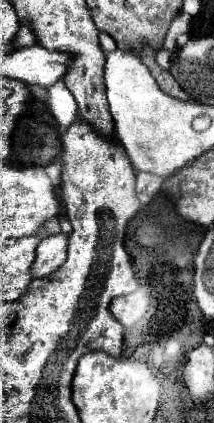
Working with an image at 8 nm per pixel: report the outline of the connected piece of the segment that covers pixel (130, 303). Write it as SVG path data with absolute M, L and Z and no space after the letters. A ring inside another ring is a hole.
M133 292L127 296L117 296L109 310L111 314L125 326L125 328L133 328L147 312L149 308L149 296L143 292Z

